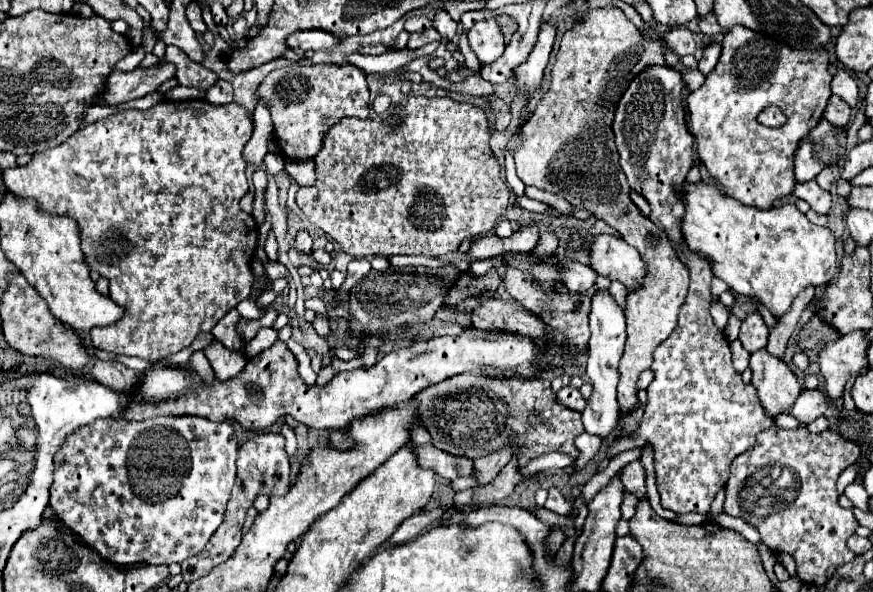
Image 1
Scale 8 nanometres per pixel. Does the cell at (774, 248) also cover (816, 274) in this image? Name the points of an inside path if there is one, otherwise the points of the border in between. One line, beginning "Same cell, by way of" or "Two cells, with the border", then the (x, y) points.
Same cell, by way of (792, 254), (805, 275)

